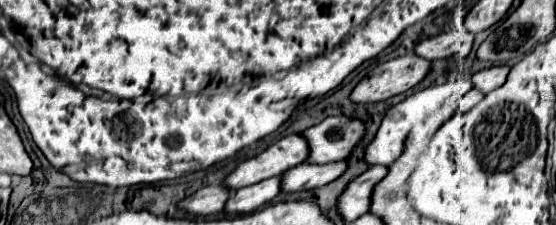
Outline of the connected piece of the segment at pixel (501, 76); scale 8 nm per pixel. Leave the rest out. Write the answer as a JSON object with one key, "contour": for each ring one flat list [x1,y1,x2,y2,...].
{"contour":[[494,65,494,67,488,67,488,69,478,71,472,77,472,83,474,83,476,89,480,89,484,93,490,93,492,89,504,85,508,73,510,73,510,67,508,65]]}

